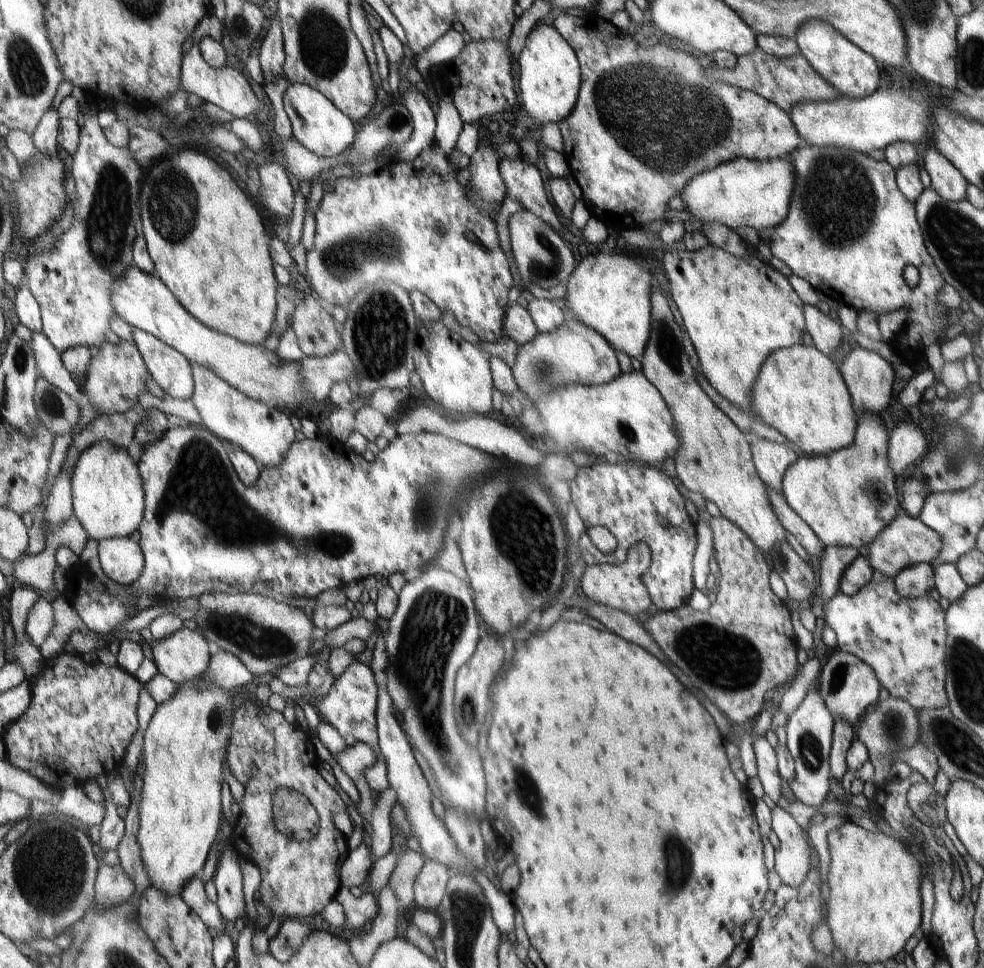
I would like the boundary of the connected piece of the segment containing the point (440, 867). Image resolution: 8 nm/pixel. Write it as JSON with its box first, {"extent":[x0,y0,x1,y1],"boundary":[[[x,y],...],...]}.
{"extent":[413,859,452,911],"boundary":[[[425,859],[413,886],[416,904],[422,910],[435,911],[444,898],[451,875],[452,873],[443,864]]]}

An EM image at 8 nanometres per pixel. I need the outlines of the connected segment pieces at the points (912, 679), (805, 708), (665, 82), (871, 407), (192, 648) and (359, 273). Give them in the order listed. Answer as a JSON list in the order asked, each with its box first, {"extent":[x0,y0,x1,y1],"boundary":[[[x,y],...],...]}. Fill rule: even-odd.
[{"extent":[823,570,949,711],"boundary":[[[874,570],[872,580],[868,582],[864,588],[860,588],[860,592],[856,592],[856,594],[852,594],[852,596],[838,592],[838,594],[834,594],[834,596],[824,604],[823,609],[825,614],[825,624],[829,627],[829,631],[831,631],[830,641],[833,644],[836,644],[840,651],[856,656],[858,660],[862,660],[864,664],[868,664],[868,666],[874,670],[874,674],[876,674],[880,686],[886,688],[890,696],[906,700],[912,708],[915,708],[918,711],[924,710],[924,708],[946,708],[949,706],[949,700],[945,688],[945,678],[947,675],[946,664],[944,664],[944,660],[946,660],[945,642],[947,640],[945,612],[942,610],[940,604],[938,604],[930,594],[920,596],[920,598],[904,598],[904,596],[899,596],[898,592],[896,592],[896,588],[894,588],[894,578],[888,578],[888,576],[880,574],[878,570]]]},{"extent":[784,690,834,808],"boundary":[[[816,690],[807,692],[802,704],[784,722],[786,728],[786,746],[795,762],[794,780],[788,782],[797,802],[810,808],[819,808],[833,794],[830,776],[829,752],[832,746],[834,721],[830,710],[826,708],[822,696]]]},{"extent":[548,11,807,229],"boundary":[[[566,11],[555,13],[548,22],[558,31],[558,34],[568,42],[572,50],[576,53],[580,70],[582,84],[580,84],[578,98],[574,110],[557,123],[562,138],[564,139],[564,156],[566,157],[568,166],[571,170],[571,176],[580,186],[582,193],[582,201],[589,212],[600,218],[602,222],[605,220],[610,227],[614,229],[638,229],[644,224],[650,224],[654,220],[660,220],[664,216],[664,212],[668,210],[668,200],[679,196],[684,190],[684,186],[701,172],[712,170],[719,164],[736,160],[736,158],[746,158],[746,160],[770,160],[774,158],[784,158],[790,155],[792,150],[806,146],[807,142],[802,140],[790,120],[787,112],[778,108],[771,100],[760,96],[750,90],[742,90],[738,86],[726,84],[726,82],[710,82],[704,74],[702,64],[690,53],[676,50],[666,42],[661,41],[658,46],[650,46],[650,48],[642,48],[640,44],[634,42],[634,38],[626,35],[615,27],[611,22],[604,20],[598,14],[588,14],[584,18],[572,16]]]},{"extent":[838,346,898,415],"boundary":[[[855,346],[849,356],[843,360],[838,368],[840,376],[850,392],[852,398],[852,408],[859,415],[861,412],[866,414],[878,414],[883,412],[890,402],[890,396],[898,388],[894,380],[894,368],[887,360],[884,360],[879,353],[872,350]]]},{"extent":[150,627,211,684],"boundary":[[[185,627],[166,638],[156,639],[150,648],[158,673],[174,684],[200,678],[207,672],[211,656],[206,641],[198,630]]]},{"extent":[304,142,514,343],"boundary":[[[436,142],[429,143],[428,146],[424,146],[424,150],[418,154],[418,158],[414,158],[412,162],[399,162],[397,159],[392,159],[390,163],[379,168],[375,173],[370,175],[360,175],[353,177],[327,177],[326,188],[324,196],[318,204],[318,207],[314,211],[314,246],[312,250],[306,252],[306,267],[307,274],[304,277],[310,288],[320,296],[320,301],[327,308],[333,308],[334,306],[346,307],[349,302],[354,300],[356,292],[366,286],[366,284],[374,284],[378,280],[384,280],[384,282],[394,282],[399,284],[410,294],[412,290],[417,290],[426,294],[436,306],[440,309],[440,312],[452,313],[458,324],[470,328],[480,341],[486,341],[489,343],[498,342],[500,338],[505,334],[504,328],[504,314],[506,312],[508,304],[508,292],[514,285],[514,278],[510,273],[510,262],[506,254],[500,248],[498,242],[498,234],[496,232],[497,224],[496,217],[500,212],[498,210],[492,210],[492,212],[480,212],[468,198],[466,198],[466,192],[464,187],[458,184],[456,176],[458,176],[458,168],[455,168],[451,162],[451,152],[444,152]],[[466,232],[472,232],[477,239],[476,243],[468,240]]]}]

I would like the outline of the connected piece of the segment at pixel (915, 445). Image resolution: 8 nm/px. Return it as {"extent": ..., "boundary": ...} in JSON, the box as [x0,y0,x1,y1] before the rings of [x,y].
{"extent":[889,421,928,481],"boundary":[[[903,421],[889,433],[890,468],[899,481],[902,480],[904,470],[912,466],[920,456],[925,455],[926,448],[928,448],[928,440],[915,422]]]}

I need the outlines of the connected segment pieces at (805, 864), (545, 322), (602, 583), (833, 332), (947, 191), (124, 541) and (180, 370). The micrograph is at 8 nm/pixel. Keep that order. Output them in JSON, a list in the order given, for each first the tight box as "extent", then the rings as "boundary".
[{"extent":[772,805,810,888],"boundary":[[[776,805],[772,810],[772,830],[778,836],[778,840],[780,840],[780,848],[775,850],[775,866],[774,872],[780,876],[781,884],[792,886],[792,888],[796,888],[800,886],[804,880],[806,880],[806,876],[808,876],[808,872],[810,872],[810,852],[808,852],[808,843],[806,842],[808,834],[806,833],[806,829],[800,827],[800,824],[796,822],[796,819],[792,813],[787,812],[780,806]]]},{"extent":[521,289,566,333],"boundary":[[[525,289],[521,294],[524,298],[530,298],[527,307],[528,314],[530,314],[530,318],[532,318],[532,322],[534,322],[539,333],[554,332],[556,328],[564,324],[566,312],[556,306],[554,302],[537,299]]]},{"extent":[580,542,652,616],"boundary":[[[639,542],[630,548],[626,562],[620,564],[620,566],[612,566],[612,564],[606,563],[587,565],[580,578],[581,588],[590,600],[626,614],[637,616],[646,612],[652,604],[650,594],[648,594],[646,586],[642,584],[642,574],[648,570],[651,560],[648,545],[645,542]]]},{"extent":[803,304,849,357],"boundary":[[[804,304],[803,314],[805,331],[812,336],[814,346],[827,357],[838,348],[843,339],[849,338],[844,327],[822,313],[818,307]]]},{"extent":[921,148,968,202],"boundary":[[[926,148],[921,164],[931,178],[931,187],[948,202],[967,200],[968,181],[964,175],[935,148]]]},{"extent":[98,537,145,586],"boundary":[[[130,537],[98,541],[98,558],[102,572],[124,586],[136,582],[144,572],[145,560],[140,545]]]},{"extent":[131,328,194,400],"boundary":[[[131,328],[135,347],[140,351],[150,377],[170,397],[188,400],[194,394],[194,379],[190,361],[172,346],[152,334]]]}]

